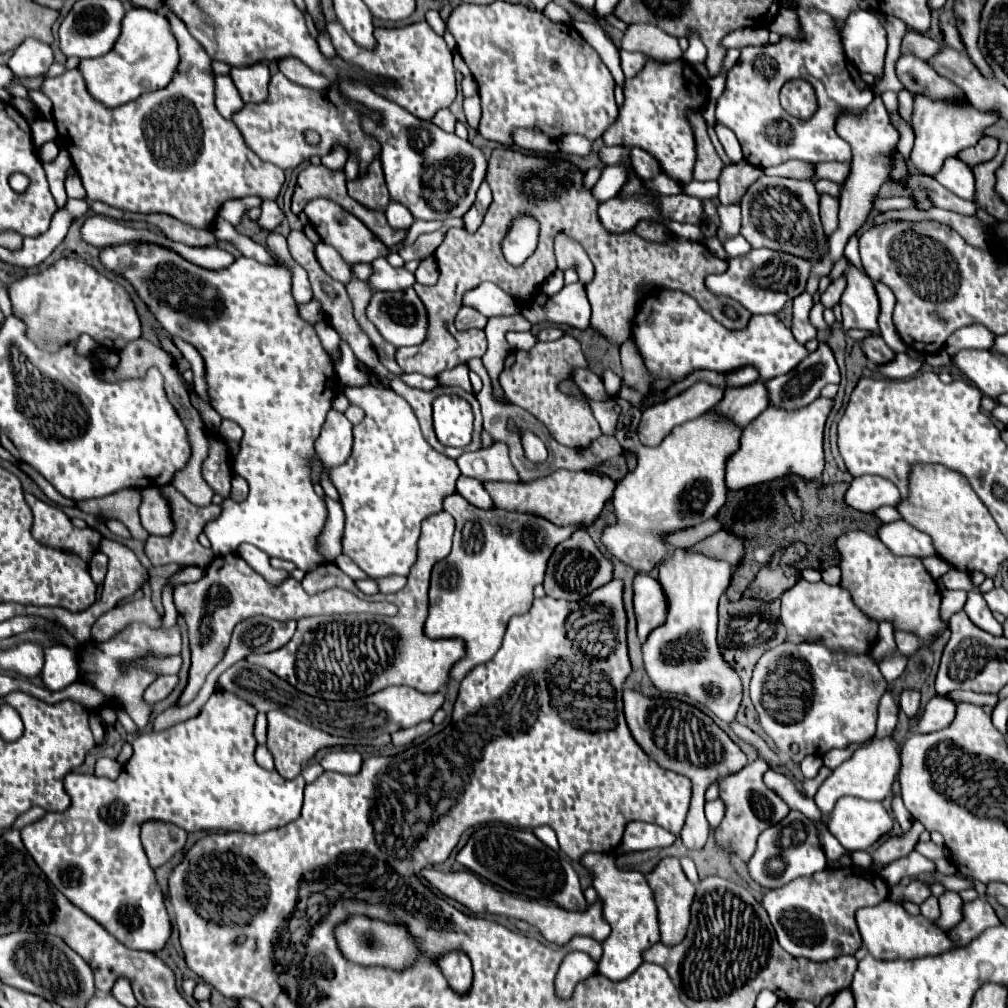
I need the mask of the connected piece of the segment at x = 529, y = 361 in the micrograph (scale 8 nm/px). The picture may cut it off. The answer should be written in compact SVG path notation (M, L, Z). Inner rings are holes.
M568 334L556 342L536 342L536 346L528 352L524 350L516 350L516 352L510 352L508 356L508 364L504 366L506 370L512 370L516 372L516 383L514 376L514 389L503 389L506 397L517 406L528 410L530 414L534 414L540 422L546 424L546 428L550 430L550 434L564 446L586 446L590 444L594 438L598 438L602 432L600 432L600 426L596 422L596 418L592 416L588 404L584 400L572 400L570 396L564 396L560 390L558 390L558 382L564 380L564 378L570 378L570 370L572 368L578 368L578 366L586 366L586 360L582 356L581 345L578 340L570 338Z

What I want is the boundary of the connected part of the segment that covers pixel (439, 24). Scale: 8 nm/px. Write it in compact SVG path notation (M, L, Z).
M430 10L430 12L426 14L426 22L430 24L430 28L432 28L436 34L444 36L444 30L446 30L446 26L444 26L444 22L442 22L442 16L440 16L440 12L436 12L436 10Z

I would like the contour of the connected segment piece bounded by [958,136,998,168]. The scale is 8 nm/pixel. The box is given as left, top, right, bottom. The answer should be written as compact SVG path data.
M986 136L986 138L980 138L976 146L958 152L958 160L968 164L970 168L974 168L976 164L982 164L982 162L988 162L990 158L994 158L996 152L998 152L998 140Z

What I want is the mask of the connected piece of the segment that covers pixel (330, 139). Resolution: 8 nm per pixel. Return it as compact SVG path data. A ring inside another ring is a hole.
M274 74L270 80L270 96L260 104L246 104L240 112L234 114L234 122L240 134L246 140L246 146L264 162L276 164L282 170L296 168L302 162L308 162L312 156L326 156L334 146L342 146L348 154L358 158L358 176L366 174L366 166L376 160L382 150L382 144L374 140L372 134L366 134L360 118L370 118L376 124L382 124L378 112L368 112L360 102L348 100L338 88L310 90L298 84L292 84L284 74ZM304 130L316 130L320 134L318 146L306 146Z

